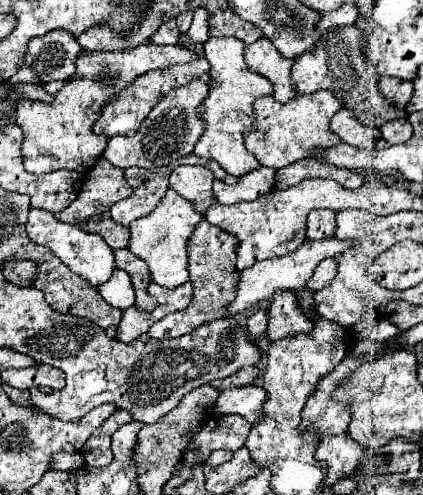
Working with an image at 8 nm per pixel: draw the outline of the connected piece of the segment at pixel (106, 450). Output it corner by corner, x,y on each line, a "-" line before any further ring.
116,410
116,414
112,414
100,428
96,428
82,448
86,464
98,468
108,466
112,462
112,448
110,448
112,434
128,422
132,422
132,414
128,410

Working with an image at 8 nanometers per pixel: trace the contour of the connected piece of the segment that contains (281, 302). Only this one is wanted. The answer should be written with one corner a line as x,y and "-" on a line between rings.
292,290
272,294
272,304
268,308
268,330
266,330
270,342
288,338
298,332
310,332
312,326
314,324
296,306
296,296

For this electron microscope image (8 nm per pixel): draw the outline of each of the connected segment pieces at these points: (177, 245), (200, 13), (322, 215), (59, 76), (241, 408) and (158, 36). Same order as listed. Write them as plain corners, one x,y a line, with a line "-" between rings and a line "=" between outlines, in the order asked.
168,190
148,216
142,216
128,226
130,230
128,250
134,252
138,258
146,260
152,272
152,280
156,284
166,286
166,288
176,288
188,282
186,240
188,240
188,234
194,230
196,222
200,222
200,214
192,210
192,204
180,198
180,194
176,194
174,190
=
196,10
192,26
188,30
188,38
190,38
190,44
202,44
210,38
208,36
208,14
204,14
204,10
=
314,210
308,214
308,238
310,240
324,240
332,238
336,232
336,222
334,222
334,212
332,210
=
52,30
28,44
24,66
6,84
44,84
50,80
68,80
76,72
76,56
82,52
78,40
66,30
=
244,386
240,390
222,390
214,406
218,415
240,414
252,426
264,420
264,404
268,392
260,386
=
176,20
166,22
150,40
154,44
180,44
180,30
176,26

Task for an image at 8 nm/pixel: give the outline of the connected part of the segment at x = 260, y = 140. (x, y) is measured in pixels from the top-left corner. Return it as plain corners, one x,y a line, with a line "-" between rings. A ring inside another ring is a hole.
320,90
308,96
294,96
290,102
280,104
272,96
262,96
254,102
254,116
258,122
258,130
246,134
246,148
256,156
262,166
270,166
274,170
290,166
302,158
314,154
316,148
330,148
340,140
330,134
328,126
332,116
342,108
342,102

